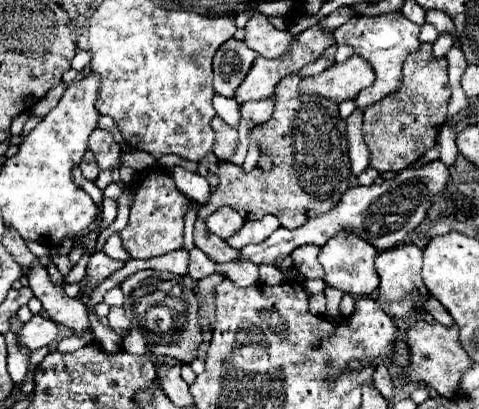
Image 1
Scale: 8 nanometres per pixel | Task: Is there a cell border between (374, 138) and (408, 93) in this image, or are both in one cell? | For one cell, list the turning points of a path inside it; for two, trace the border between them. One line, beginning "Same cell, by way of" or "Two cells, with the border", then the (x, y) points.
Same cell, by way of (395, 119)

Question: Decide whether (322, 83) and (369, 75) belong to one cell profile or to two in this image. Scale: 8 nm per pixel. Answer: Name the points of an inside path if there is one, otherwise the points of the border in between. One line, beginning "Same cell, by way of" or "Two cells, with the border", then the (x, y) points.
Same cell, by way of (328, 76)

